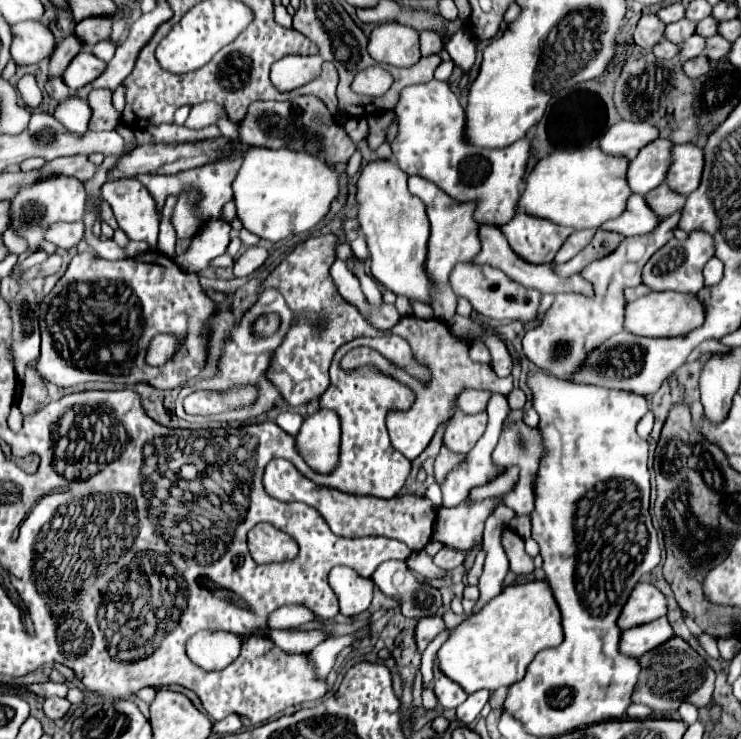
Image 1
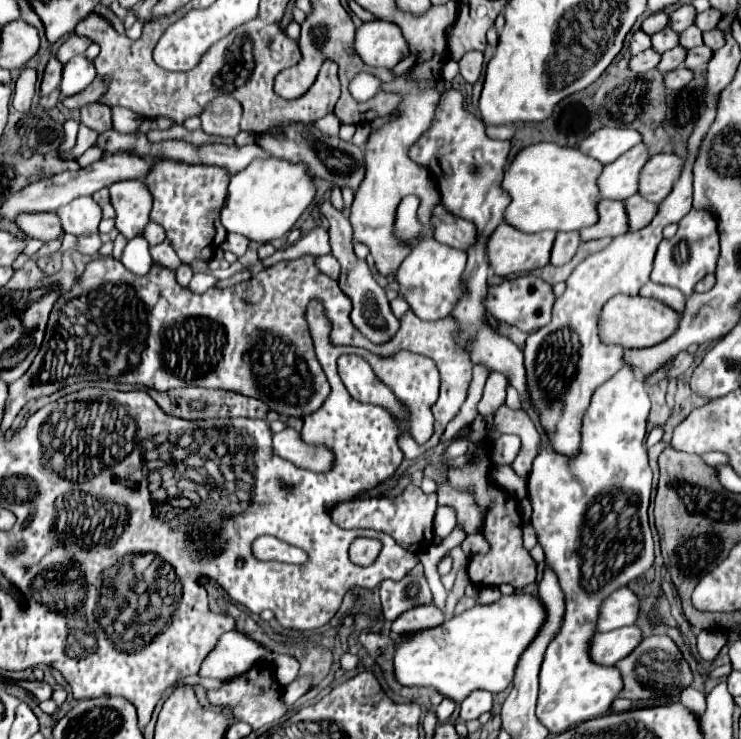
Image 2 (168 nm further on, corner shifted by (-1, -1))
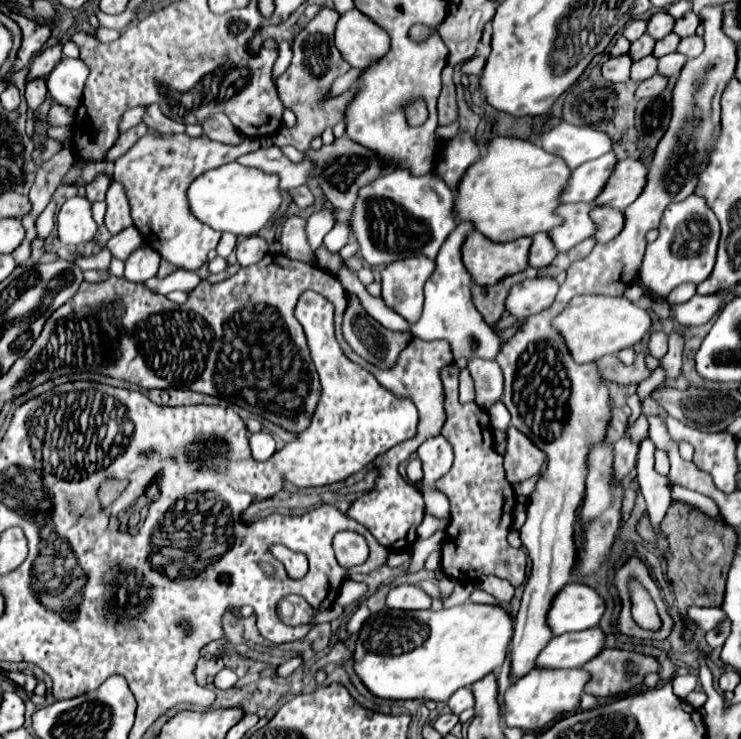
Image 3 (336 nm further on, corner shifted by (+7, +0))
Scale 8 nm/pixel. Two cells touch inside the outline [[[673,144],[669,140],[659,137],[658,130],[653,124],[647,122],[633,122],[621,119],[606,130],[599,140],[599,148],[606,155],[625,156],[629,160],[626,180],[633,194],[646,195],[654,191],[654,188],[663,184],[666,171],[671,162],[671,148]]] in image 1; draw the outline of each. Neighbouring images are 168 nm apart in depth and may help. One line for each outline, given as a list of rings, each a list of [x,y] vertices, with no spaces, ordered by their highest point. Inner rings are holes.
[[[621,119],[601,136],[599,148],[606,155],[625,156],[631,161],[641,148],[645,148],[646,144],[650,144],[658,137],[658,130],[653,124]]]
[[[658,137],[629,161],[626,180],[633,194],[646,195],[663,184],[671,162],[672,147],[669,140]]]

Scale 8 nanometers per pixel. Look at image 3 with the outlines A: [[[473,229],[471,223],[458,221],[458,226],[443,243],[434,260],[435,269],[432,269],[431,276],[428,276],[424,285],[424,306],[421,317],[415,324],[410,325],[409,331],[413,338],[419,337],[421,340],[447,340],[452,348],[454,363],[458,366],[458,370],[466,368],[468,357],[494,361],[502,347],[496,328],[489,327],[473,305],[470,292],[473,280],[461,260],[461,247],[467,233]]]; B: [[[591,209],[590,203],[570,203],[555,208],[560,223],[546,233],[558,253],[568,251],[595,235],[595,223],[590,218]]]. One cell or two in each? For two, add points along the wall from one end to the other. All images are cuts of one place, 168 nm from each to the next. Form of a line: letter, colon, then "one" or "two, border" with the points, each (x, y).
A: one
B: one

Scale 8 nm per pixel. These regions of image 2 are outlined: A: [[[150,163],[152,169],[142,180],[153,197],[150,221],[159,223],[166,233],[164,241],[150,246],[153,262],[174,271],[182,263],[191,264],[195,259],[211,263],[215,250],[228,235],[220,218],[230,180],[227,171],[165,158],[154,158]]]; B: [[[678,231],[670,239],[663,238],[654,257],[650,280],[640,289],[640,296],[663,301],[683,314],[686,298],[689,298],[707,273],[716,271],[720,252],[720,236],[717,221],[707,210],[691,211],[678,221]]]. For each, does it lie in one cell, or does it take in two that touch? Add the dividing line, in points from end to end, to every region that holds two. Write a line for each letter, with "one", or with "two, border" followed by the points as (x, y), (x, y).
A: two, border (166, 238), (170, 240), (172, 248), (182, 262)
B: two, border (649, 280), (673, 286), (686, 297)

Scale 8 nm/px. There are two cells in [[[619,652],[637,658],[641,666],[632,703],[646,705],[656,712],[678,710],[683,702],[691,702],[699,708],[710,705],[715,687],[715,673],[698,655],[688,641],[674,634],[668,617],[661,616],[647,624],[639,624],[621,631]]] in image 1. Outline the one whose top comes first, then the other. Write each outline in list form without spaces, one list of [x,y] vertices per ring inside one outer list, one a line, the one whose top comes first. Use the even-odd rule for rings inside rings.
[[[661,616],[647,624],[639,624],[621,631],[619,652],[626,656],[638,658],[645,652],[650,652],[666,640],[674,636],[668,617]]]
[[[674,635],[657,648],[639,656],[637,660],[641,672],[631,696],[632,703],[646,705],[656,712],[678,710],[683,702],[691,702],[698,709],[710,705],[715,687],[715,673],[685,639]]]

